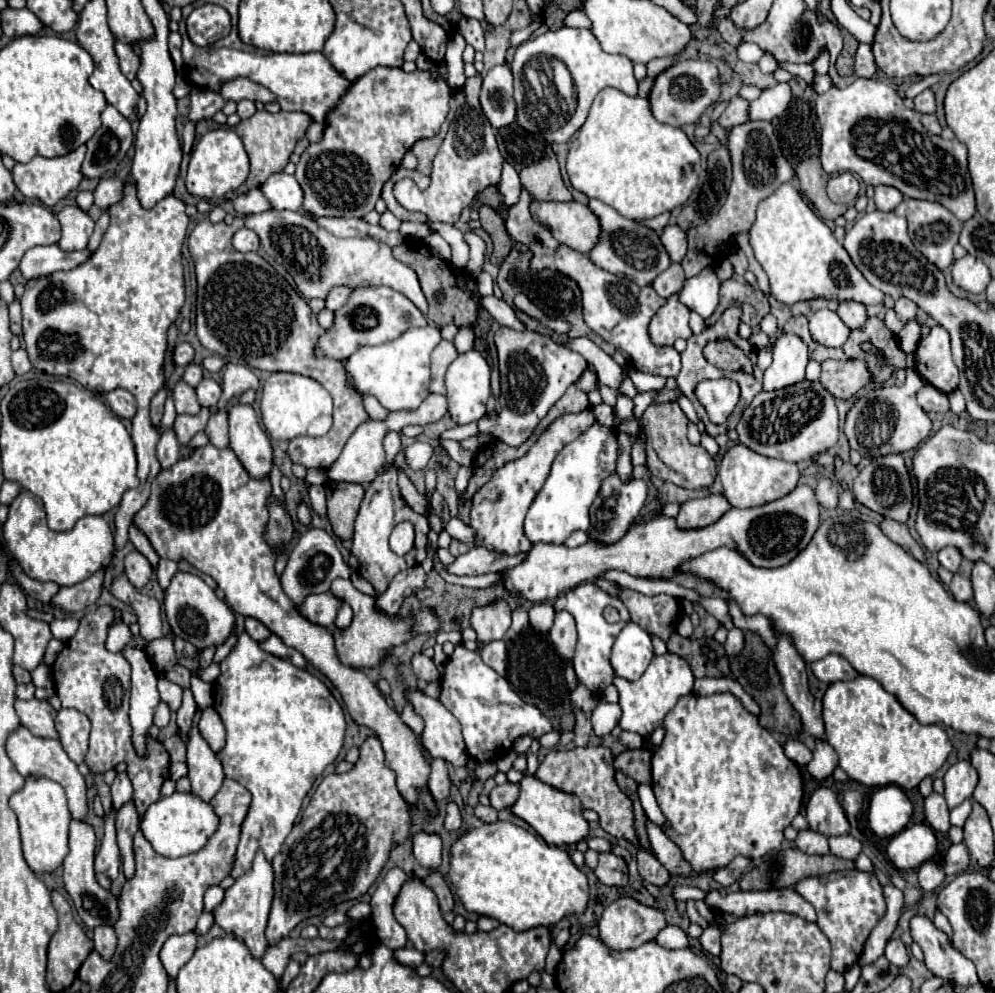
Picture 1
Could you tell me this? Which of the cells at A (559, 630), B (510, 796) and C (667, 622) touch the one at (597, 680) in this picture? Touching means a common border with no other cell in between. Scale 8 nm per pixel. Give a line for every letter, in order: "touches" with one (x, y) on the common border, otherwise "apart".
A: touches (575, 628)
B: apart
C: touches (625, 606)

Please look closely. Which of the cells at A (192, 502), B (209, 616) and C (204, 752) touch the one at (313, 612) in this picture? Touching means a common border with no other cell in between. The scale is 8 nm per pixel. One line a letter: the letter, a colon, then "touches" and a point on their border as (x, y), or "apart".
A: touches (310, 621)
B: apart
C: apart

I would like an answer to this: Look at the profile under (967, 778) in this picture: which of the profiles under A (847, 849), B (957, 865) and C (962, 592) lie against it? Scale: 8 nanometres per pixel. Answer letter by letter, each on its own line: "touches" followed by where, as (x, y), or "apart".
A: apart
B: apart
C: apart

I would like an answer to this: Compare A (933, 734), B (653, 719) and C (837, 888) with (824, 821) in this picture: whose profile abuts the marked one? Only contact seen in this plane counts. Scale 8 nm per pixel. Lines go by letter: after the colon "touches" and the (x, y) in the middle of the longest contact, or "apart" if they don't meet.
A: apart
B: apart
C: apart

